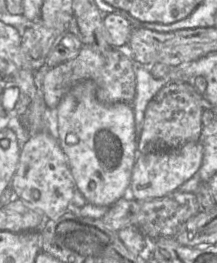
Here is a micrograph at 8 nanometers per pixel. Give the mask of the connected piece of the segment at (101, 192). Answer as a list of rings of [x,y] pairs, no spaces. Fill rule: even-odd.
[[[92,81],[76,83],[56,107],[58,140],[65,153],[75,186],[86,200],[98,206],[112,206],[128,196],[137,151],[134,112],[126,102],[103,103],[96,97]]]

